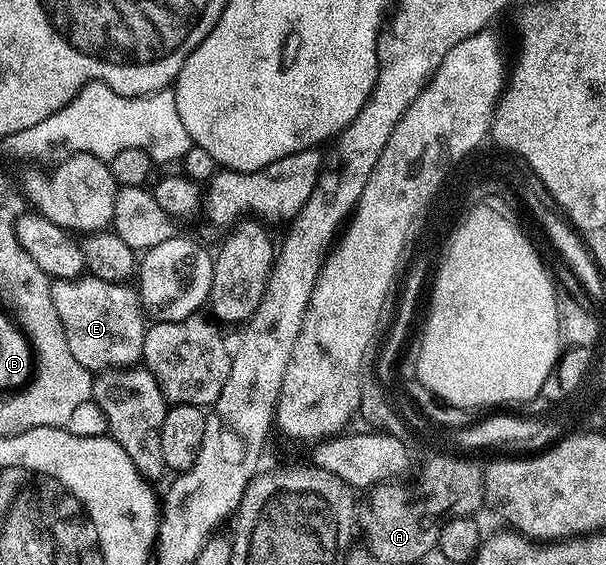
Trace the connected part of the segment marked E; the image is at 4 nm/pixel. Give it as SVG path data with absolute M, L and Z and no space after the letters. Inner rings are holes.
M89 275L76 281L55 280L50 286L56 315L60 315L64 335L68 335L68 348L76 363L89 369L91 374L134 367L142 361L148 321L137 292L128 288L127 284L116 285Z

